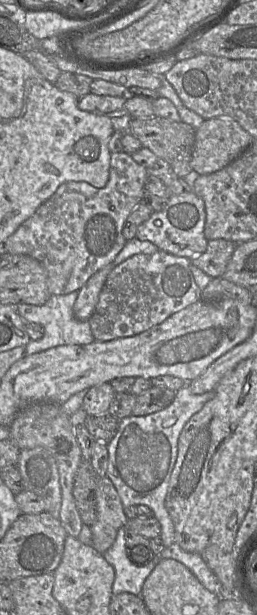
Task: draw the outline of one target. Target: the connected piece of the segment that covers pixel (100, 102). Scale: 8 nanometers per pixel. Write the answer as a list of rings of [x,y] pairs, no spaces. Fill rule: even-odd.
[[[89,93],[78,99],[78,107],[97,115],[110,117],[114,122],[114,128],[127,131],[131,117],[125,107],[125,99],[106,95]]]

